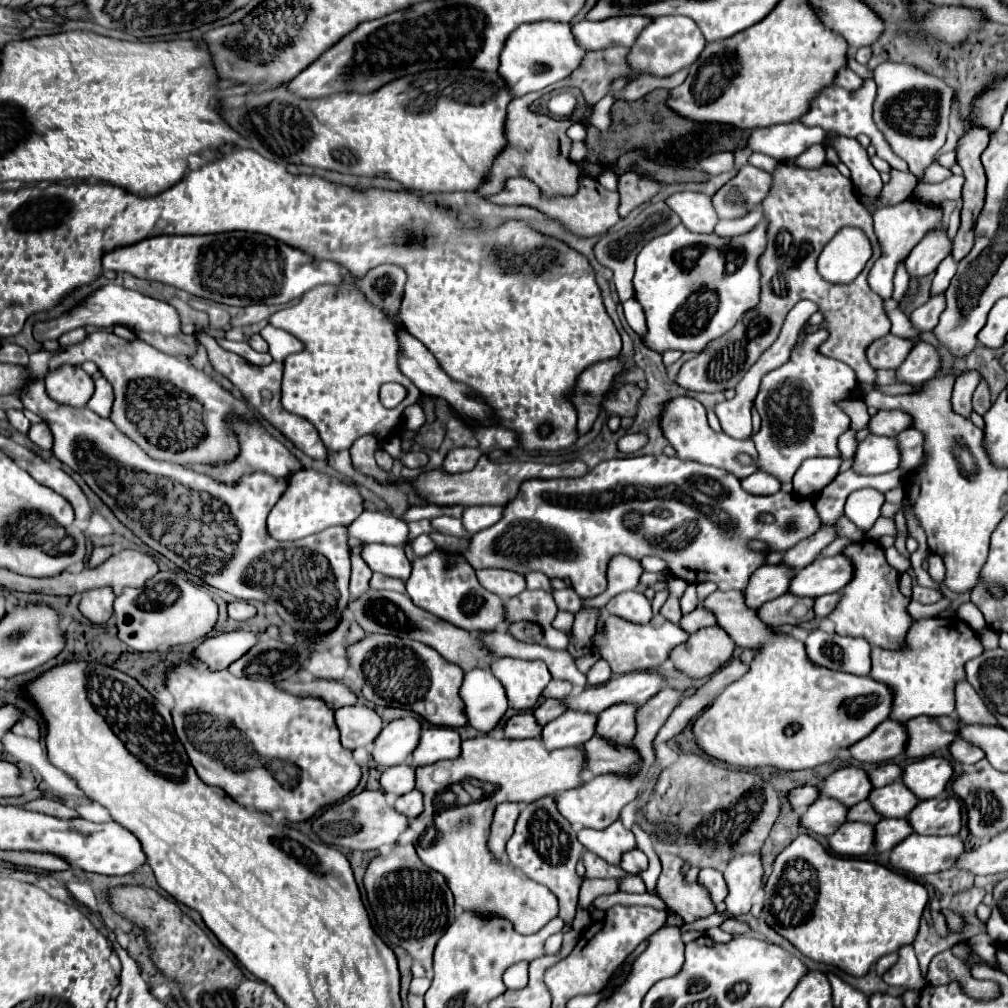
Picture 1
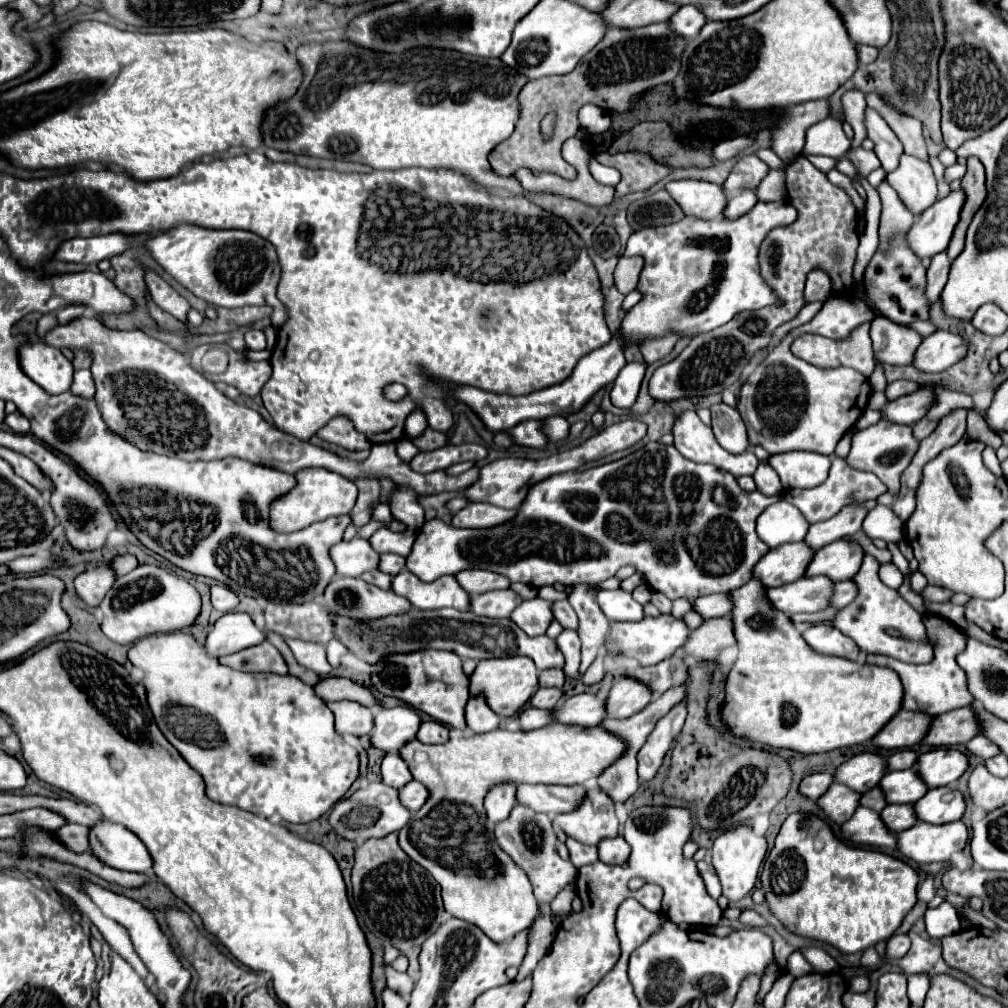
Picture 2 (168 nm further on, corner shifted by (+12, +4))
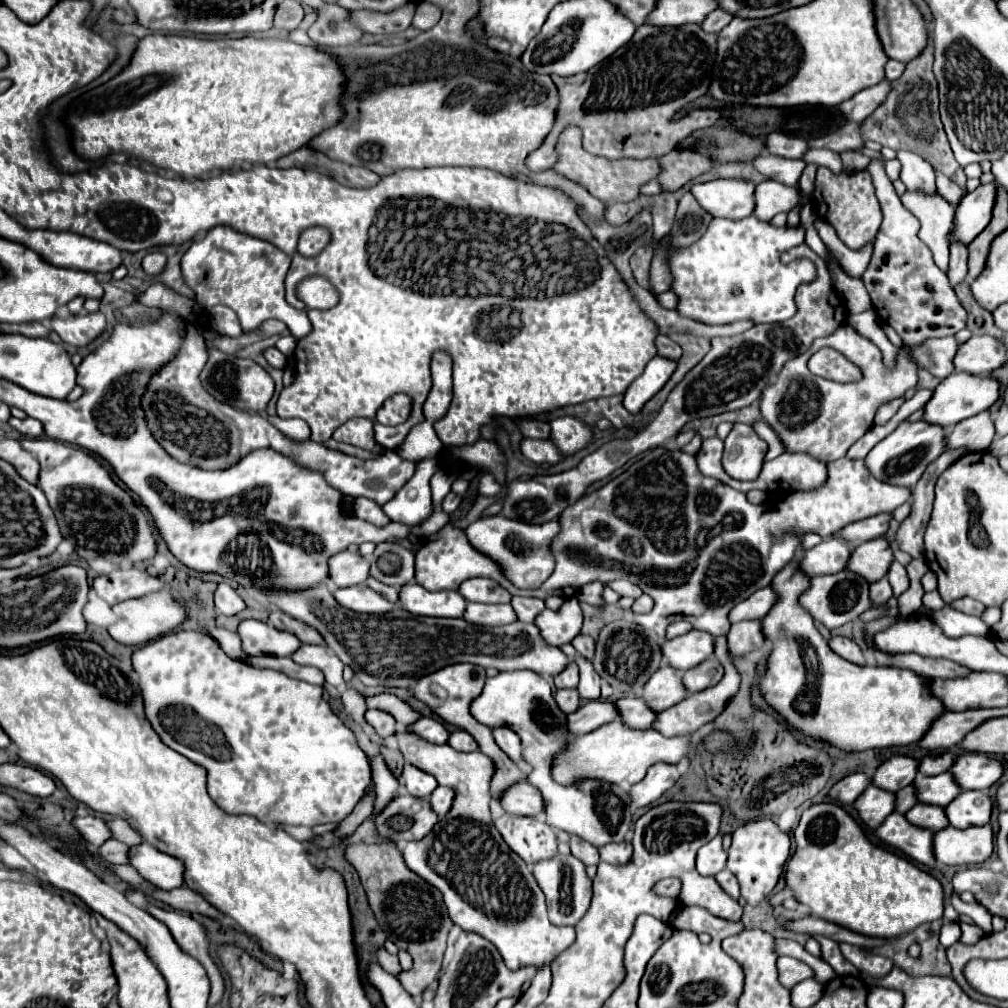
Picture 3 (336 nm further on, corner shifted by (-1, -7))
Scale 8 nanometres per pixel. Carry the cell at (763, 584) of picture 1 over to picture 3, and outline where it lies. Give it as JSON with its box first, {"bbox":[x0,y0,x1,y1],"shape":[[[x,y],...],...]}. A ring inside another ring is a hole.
{"bbox":[799,535,851,579],"shape":[[[831,535],[823,539],[817,547],[803,553],[799,569],[809,579],[817,575],[835,575],[837,571],[845,569],[847,557],[851,557],[851,545],[837,535]]]}

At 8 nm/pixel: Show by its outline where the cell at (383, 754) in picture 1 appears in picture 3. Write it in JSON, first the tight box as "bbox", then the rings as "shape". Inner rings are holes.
{"bbox":[405,717,449,745],"shape":[[[421,717],[417,719],[415,723],[407,725],[405,731],[421,737],[421,739],[427,739],[429,743],[437,743],[437,745],[443,745],[447,741],[447,735],[449,731],[445,729],[445,725],[437,719],[429,719],[429,717]]]}

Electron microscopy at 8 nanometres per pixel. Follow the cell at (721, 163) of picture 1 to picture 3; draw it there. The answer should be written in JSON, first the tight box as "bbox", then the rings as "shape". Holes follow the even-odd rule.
{"bbox":[761,133,807,159],"shape":[[[771,133],[765,137],[765,149],[761,155],[775,155],[783,159],[801,159],[801,155],[807,151],[805,139],[789,137],[785,133]]]}

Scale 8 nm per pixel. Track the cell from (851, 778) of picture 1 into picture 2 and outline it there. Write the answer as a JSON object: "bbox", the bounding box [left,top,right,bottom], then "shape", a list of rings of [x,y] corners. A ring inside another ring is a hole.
{"bbox":[836,752,886,794],"shape":[[[872,752],[858,754],[848,762],[844,762],[840,768],[836,768],[836,780],[862,794],[878,786],[884,774],[886,774],[886,762]]]}

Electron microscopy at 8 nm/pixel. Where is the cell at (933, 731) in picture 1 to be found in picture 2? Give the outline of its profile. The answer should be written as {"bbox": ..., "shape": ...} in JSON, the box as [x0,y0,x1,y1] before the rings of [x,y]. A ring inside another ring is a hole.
{"bbox":[924,706,980,746],"shape":[[[970,706],[956,708],[934,718],[924,744],[928,746],[958,746],[980,734],[980,720]]]}

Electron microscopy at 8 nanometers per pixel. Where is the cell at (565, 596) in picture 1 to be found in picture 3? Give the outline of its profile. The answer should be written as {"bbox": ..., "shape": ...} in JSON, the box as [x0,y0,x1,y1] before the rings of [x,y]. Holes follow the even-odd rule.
{"bbox":[571,633,595,659],"shape":[[[579,633],[571,643],[573,643],[573,647],[577,649],[579,655],[583,655],[587,659],[593,659],[593,655],[595,655],[595,639],[591,635],[581,635]]]}

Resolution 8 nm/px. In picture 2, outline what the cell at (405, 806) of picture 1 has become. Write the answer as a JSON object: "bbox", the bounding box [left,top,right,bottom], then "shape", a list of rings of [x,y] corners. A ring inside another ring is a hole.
{"bbox":[400,780,428,812],"shape":[[[412,780],[404,788],[400,788],[400,800],[406,808],[410,808],[412,812],[418,812],[424,806],[424,802],[428,800],[428,790],[420,782]]]}

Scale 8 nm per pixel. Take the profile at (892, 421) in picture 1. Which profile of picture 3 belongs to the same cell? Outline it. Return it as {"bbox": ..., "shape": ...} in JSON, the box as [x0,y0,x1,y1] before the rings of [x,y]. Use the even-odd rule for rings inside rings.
{"bbox":[923,373,999,429],"shape":[[[951,373],[949,377],[945,377],[937,385],[937,389],[933,391],[933,397],[923,407],[925,409],[923,421],[947,429],[967,417],[973,417],[981,411],[987,411],[997,401],[997,397],[999,397],[999,383],[995,379],[991,379],[991,377],[981,379],[981,377],[967,375],[967,373]]]}

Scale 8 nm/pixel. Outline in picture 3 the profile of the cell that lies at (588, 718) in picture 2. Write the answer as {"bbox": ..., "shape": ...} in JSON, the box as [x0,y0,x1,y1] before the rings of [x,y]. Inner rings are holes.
{"bbox":[615,699,655,729],"shape":[[[617,699],[615,709],[619,719],[631,729],[647,729],[655,719],[655,713],[649,711],[641,699]]]}

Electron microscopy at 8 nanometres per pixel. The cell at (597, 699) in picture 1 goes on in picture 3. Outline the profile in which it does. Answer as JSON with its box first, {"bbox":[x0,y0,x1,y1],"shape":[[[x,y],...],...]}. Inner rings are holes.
{"bbox":[679,659,723,693],"shape":[[[705,659],[697,667],[683,671],[679,677],[681,677],[687,693],[697,693],[697,691],[703,691],[703,689],[719,683],[719,679],[723,677],[723,667],[717,659]]]}

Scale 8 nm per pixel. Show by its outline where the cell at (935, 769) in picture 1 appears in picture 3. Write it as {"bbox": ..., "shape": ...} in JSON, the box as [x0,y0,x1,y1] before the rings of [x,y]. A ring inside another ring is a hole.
{"bbox":[949,753,1003,791],"shape":[[[963,753],[955,759],[949,769],[955,783],[965,791],[971,789],[989,789],[1003,773],[999,761],[981,755],[981,753]]]}

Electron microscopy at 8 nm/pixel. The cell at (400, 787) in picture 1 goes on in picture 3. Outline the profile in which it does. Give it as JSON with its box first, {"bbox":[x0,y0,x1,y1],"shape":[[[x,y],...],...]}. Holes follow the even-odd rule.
{"bbox":[401,763,437,797],"shape":[[[405,763],[403,773],[401,773],[401,781],[413,797],[429,797],[437,787],[437,781],[431,775],[415,769],[411,763]]]}

